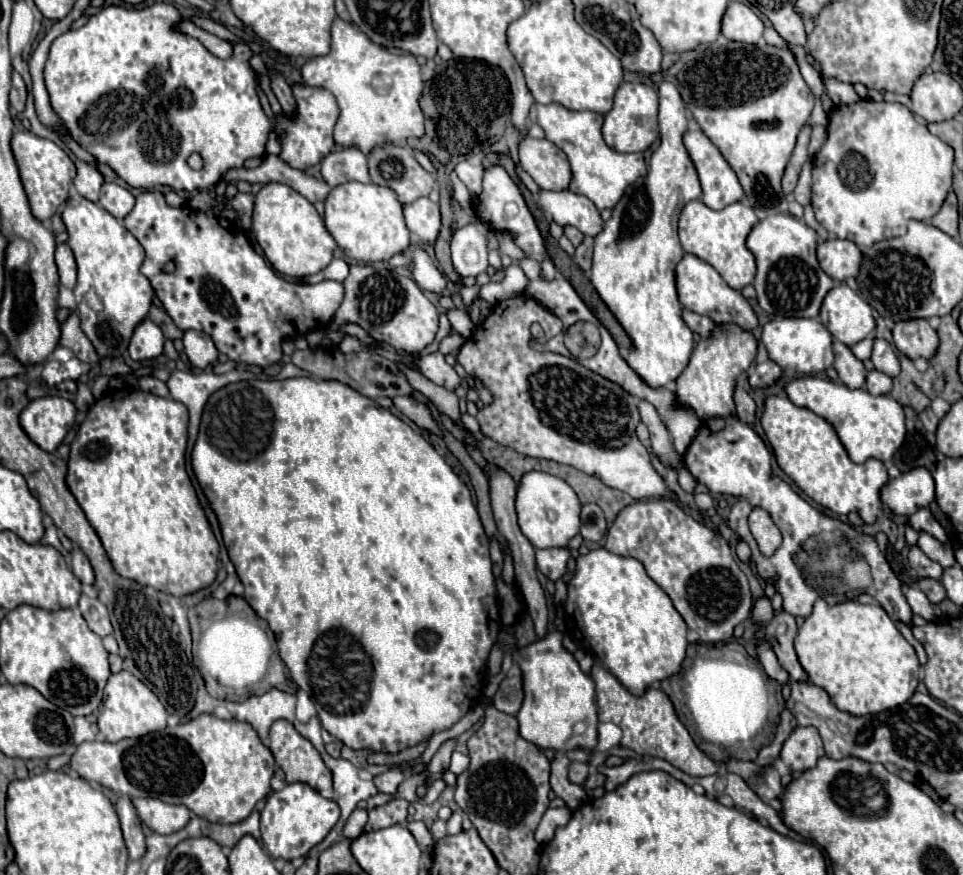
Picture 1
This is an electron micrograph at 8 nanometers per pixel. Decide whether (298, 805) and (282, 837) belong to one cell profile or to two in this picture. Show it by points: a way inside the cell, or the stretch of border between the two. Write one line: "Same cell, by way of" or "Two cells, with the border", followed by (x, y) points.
Same cell, by way of (285, 818)

